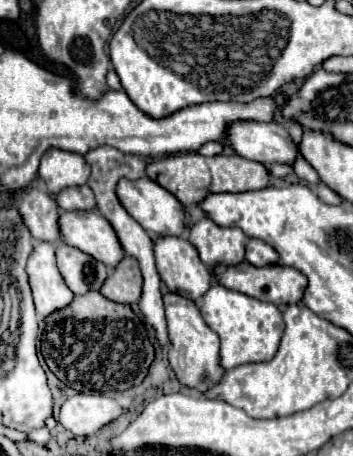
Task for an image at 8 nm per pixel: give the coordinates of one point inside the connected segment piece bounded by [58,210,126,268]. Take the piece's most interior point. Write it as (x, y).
(86, 231)

